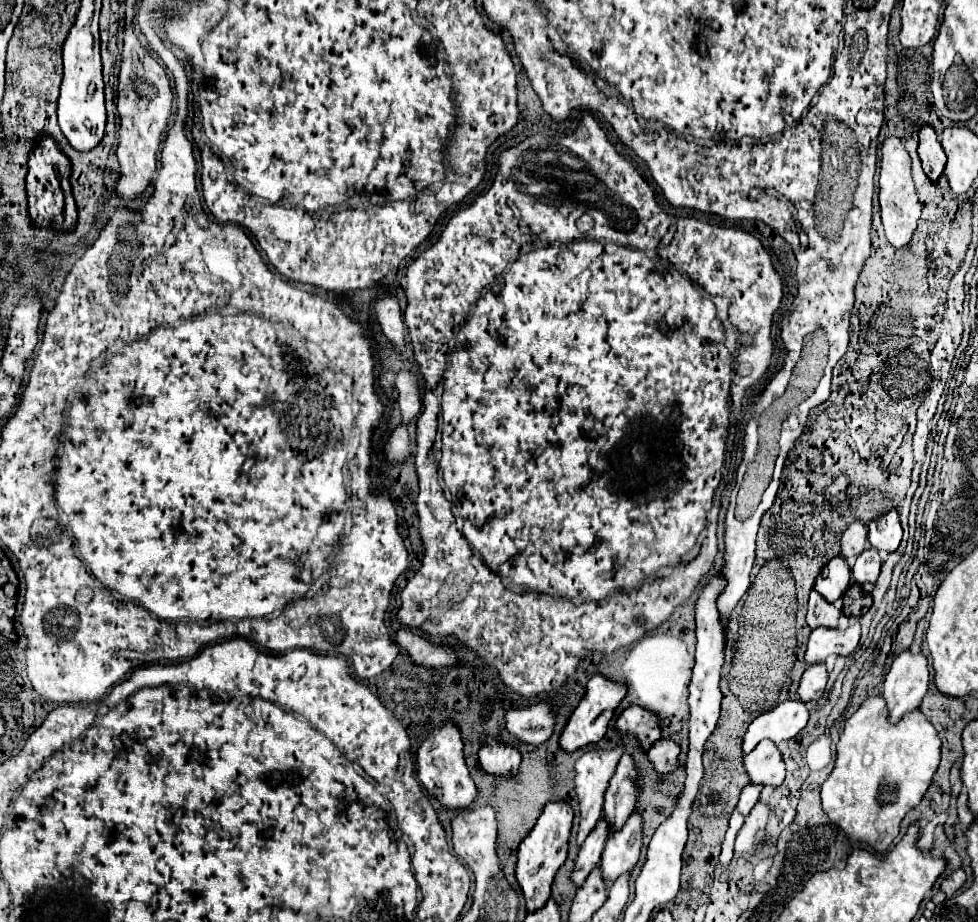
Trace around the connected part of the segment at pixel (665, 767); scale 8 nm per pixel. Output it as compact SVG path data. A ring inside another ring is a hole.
M661 738L649 748L649 760L659 774L667 774L667 772L675 770L677 756L679 756L679 744L673 740Z

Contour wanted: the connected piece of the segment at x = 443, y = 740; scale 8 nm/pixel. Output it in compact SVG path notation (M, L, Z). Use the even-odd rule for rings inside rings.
M443 722L439 728L433 728L427 734L427 738L417 748L415 770L417 770L417 778L423 782L427 792L447 808L453 808L453 810L467 808L477 794L477 788L473 784L467 764L465 764L461 732L453 722Z

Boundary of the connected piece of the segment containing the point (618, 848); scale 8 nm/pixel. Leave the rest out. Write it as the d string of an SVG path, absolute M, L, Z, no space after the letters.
M633 810L629 820L607 838L603 856L601 856L601 870L607 882L613 882L617 876L633 870L639 860L641 844L643 844L643 818L639 810Z

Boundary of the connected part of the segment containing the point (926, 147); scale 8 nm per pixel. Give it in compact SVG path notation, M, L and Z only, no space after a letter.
M923 126L919 130L919 150L917 150L919 158L921 158L921 166L923 172L927 174L927 178L931 182L937 182L937 178L941 176L943 168L945 168L945 152L937 140L937 134L933 132L931 126Z

